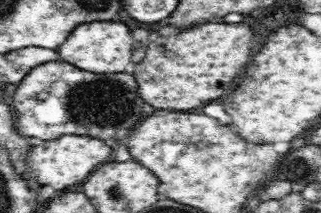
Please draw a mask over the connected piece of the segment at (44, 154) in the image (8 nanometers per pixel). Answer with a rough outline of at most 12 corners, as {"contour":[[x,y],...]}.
{"contour":[[61,136],[33,146],[29,170],[63,190],[111,160],[99,138]]}

